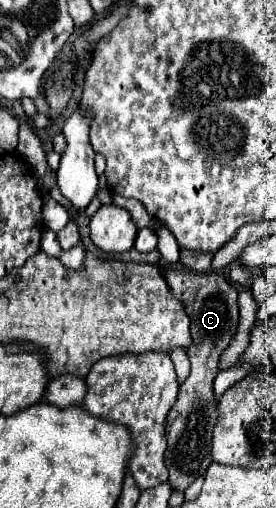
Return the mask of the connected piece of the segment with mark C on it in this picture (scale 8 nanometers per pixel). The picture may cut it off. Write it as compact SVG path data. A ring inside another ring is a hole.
M174 265L166 267L166 283L176 299L180 299L190 317L192 345L186 351L190 359L190 375L180 385L178 401L170 409L166 419L166 465L170 471L170 485L174 489L186 489L196 477L202 477L212 463L212 429L216 425L218 401L212 395L212 381L218 375L218 359L236 335L238 329L238 299L236 287L230 285L222 275L208 271L180 271Z

